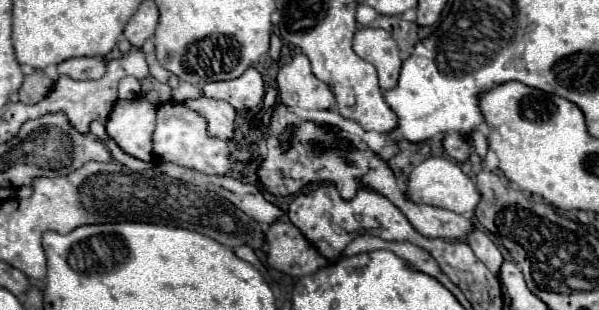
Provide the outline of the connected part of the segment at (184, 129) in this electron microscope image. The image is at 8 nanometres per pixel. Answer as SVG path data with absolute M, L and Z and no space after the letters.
M176 100L158 106L158 118L152 136L152 152L158 160L192 168L202 174L218 174L218 176L228 174L234 164L242 162L234 156L236 152L234 140L220 140L208 136L206 120L198 112L190 110L184 102L176 102Z

